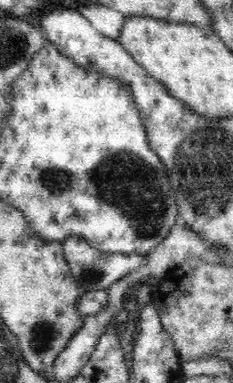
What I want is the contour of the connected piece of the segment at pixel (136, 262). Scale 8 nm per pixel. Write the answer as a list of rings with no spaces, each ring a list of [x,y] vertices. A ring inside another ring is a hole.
[[[68,237],[61,242],[73,279],[86,293],[108,291],[125,274],[146,262],[146,255],[105,253],[80,237]]]

